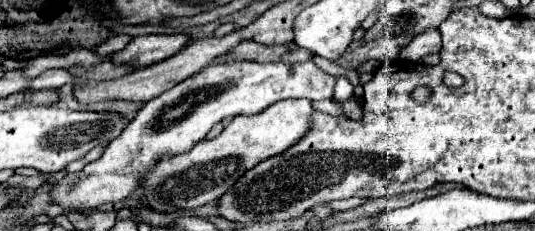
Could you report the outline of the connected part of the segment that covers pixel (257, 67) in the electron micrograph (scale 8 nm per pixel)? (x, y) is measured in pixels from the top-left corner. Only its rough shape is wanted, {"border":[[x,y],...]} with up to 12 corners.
{"border":[[314,61],[212,63],[144,103],[50,199],[118,203],[162,153],[290,97],[332,99]]}

